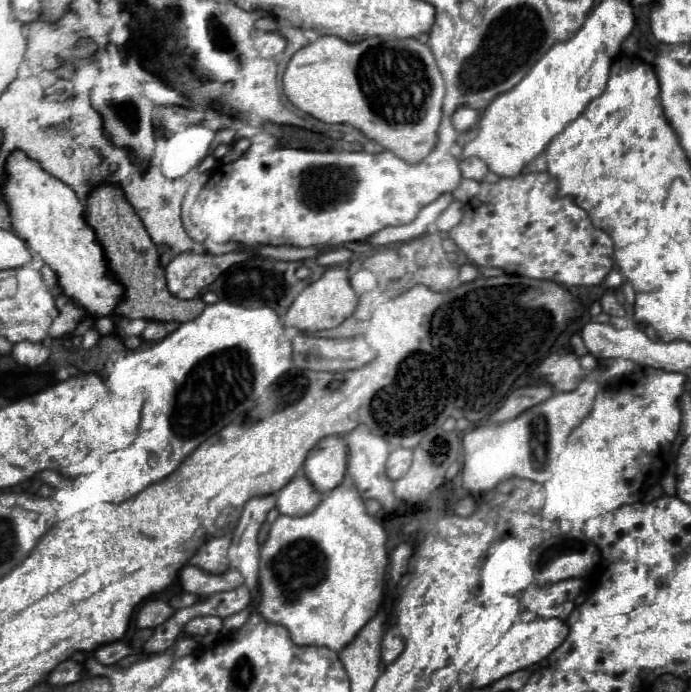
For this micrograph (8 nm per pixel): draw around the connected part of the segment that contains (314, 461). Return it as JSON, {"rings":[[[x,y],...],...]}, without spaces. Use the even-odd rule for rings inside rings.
{"rings":[[[325,436],[307,454],[303,474],[319,488],[327,492],[341,484],[347,470],[347,444],[341,436]]]}

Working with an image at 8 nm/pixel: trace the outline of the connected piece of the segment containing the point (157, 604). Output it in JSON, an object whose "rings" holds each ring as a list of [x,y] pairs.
{"rings":[[[147,600],[135,618],[137,628],[155,628],[173,616],[173,608],[163,600]]]}

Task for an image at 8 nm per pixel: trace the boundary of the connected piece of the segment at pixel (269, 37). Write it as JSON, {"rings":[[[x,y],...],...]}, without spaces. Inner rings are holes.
{"rings":[[[263,32],[255,38],[255,50],[259,56],[277,56],[285,48],[285,40],[275,32]]]}

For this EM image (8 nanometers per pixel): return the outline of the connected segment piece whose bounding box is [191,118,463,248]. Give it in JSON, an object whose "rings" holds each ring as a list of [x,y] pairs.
{"rings":[[[443,118],[441,126],[439,126],[439,132],[437,132],[437,144],[435,148],[431,150],[431,154],[421,160],[419,164],[407,164],[403,162],[401,158],[397,158],[393,152],[379,152],[379,154],[369,154],[369,152],[311,152],[311,150],[289,150],[289,148],[277,148],[273,138],[267,138],[267,136],[257,136],[253,138],[253,144],[251,148],[235,162],[231,164],[223,164],[219,166],[215,172],[213,172],[213,178],[209,180],[207,188],[203,190],[201,198],[199,198],[199,204],[203,206],[197,206],[195,212],[191,212],[193,216],[193,222],[205,232],[209,234],[213,240],[217,242],[237,242],[237,244],[243,244],[243,246],[257,246],[257,244],[271,244],[271,246],[281,246],[281,244],[291,244],[291,246],[343,246],[347,242],[355,242],[355,240],[365,240],[367,236],[375,234],[377,230],[381,228],[387,228],[387,226],[401,226],[401,224],[409,224],[417,212],[431,204],[433,200],[437,200],[443,192],[453,192],[459,182],[463,180],[463,176],[459,174],[459,160],[453,158],[449,154],[449,148],[453,146],[457,134],[453,132],[453,126],[451,126],[451,120]]]}

